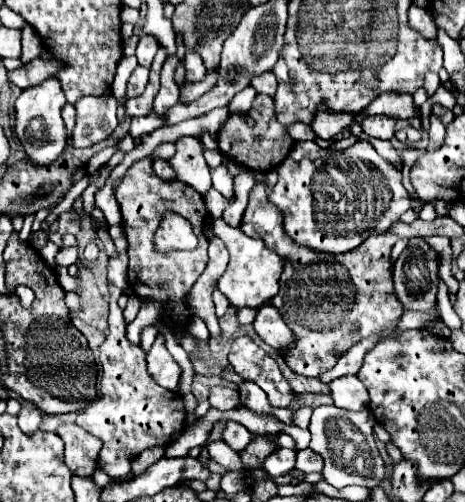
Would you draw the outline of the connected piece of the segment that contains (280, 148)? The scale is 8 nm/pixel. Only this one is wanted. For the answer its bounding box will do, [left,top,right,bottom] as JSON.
[217,96,293,172]

